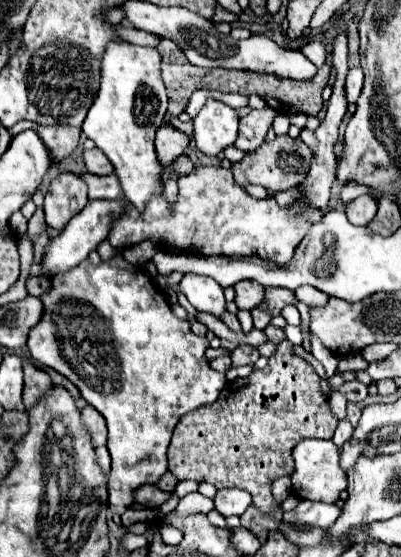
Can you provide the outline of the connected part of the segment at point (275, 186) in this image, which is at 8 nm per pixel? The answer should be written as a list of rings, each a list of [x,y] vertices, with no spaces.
[[[284,134],[284,136],[276,136],[274,142],[264,142],[256,152],[248,154],[242,162],[232,164],[232,172],[234,172],[234,180],[240,186],[242,184],[260,184],[266,190],[282,192],[282,190],[298,186],[306,180],[308,170],[310,170],[310,160],[312,160],[312,150],[300,138],[292,138],[292,136]]]

